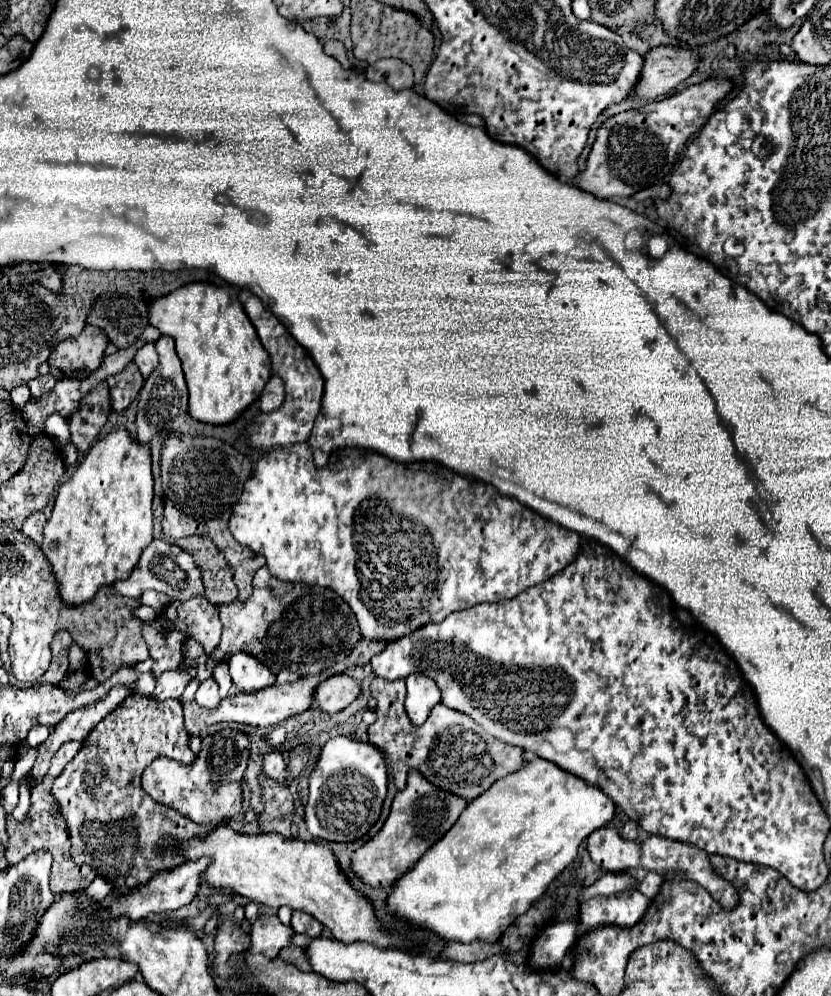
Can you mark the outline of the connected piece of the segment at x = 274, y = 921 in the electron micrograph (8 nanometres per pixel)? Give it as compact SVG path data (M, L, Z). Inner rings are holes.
M257 917L249 931L249 949L247 953L261 953L267 959L275 959L279 949L289 945L293 929L283 925L279 917Z

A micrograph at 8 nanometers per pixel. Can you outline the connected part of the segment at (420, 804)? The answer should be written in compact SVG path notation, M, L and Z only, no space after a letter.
M409 771L407 787L395 795L389 817L379 833L355 851L351 859L351 869L355 877L369 887L389 889L399 873L405 873L409 867L413 867L413 863L451 829L465 805L467 803L459 797L453 797L451 793L445 793L425 781L421 773Z

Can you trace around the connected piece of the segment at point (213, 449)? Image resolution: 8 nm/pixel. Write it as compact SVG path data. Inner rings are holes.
M169 437L161 451L161 481L165 501L163 533L169 537L189 537L193 533L211 535L219 553L233 569L233 579L239 589L239 601L251 595L251 579L259 567L265 565L263 557L257 557L249 547L239 545L229 531L231 509L241 497L241 489L253 471L253 463L247 455L233 445L215 437Z

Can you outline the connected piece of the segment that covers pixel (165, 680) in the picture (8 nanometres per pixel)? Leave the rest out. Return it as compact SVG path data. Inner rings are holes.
M163 671L161 675L155 677L155 681L157 681L157 685L155 685L153 697L157 697L157 701L179 699L183 689L191 681L191 675L185 671Z

